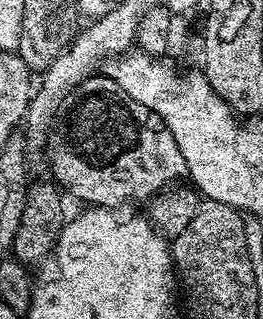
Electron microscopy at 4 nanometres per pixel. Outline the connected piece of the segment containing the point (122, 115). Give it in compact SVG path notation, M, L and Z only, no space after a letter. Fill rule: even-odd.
M97 73L85 79L72 92L71 103L68 120L55 128L46 143L48 159L52 162L51 178L65 196L73 195L84 205L120 209L123 203L132 203L135 199L151 200L171 188L175 179L183 180L187 176L186 157L182 157L182 149L178 149L178 141L174 141L174 133L166 129L162 117L138 105L112 78Z

